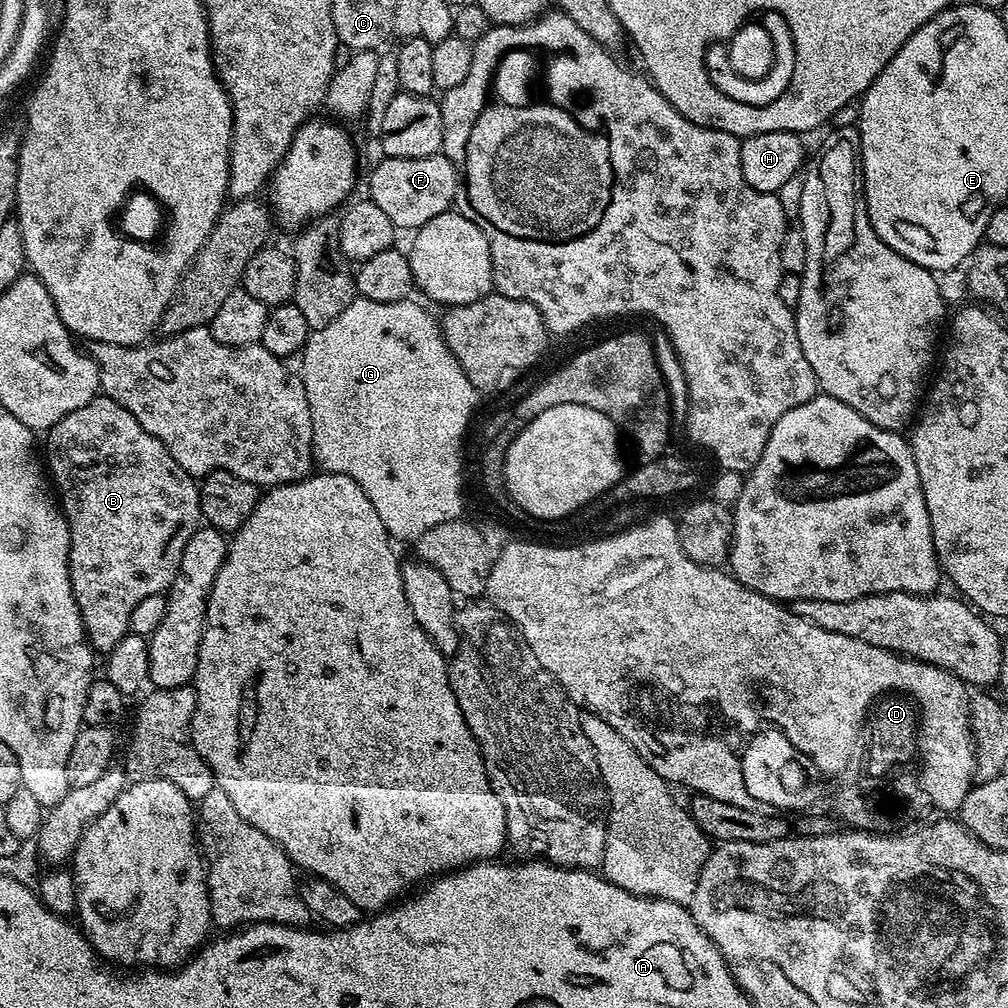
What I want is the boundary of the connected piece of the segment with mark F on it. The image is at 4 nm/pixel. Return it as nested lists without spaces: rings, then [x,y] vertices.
[[[447,155],[430,158],[394,158],[381,159],[381,164],[372,172],[368,180],[367,195],[394,222],[397,229],[415,230],[422,227],[430,218],[449,211],[453,207],[458,177],[456,165]]]

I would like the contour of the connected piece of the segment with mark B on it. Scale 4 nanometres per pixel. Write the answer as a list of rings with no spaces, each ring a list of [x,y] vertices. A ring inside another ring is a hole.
[[[97,394],[86,406],[78,406],[78,410],[66,414],[66,418],[62,418],[53,428],[47,429],[46,436],[48,436],[46,468],[50,473],[51,483],[58,493],[58,504],[68,519],[68,529],[70,530],[68,577],[72,583],[72,593],[84,623],[84,635],[87,643],[95,651],[97,648],[101,654],[107,654],[114,650],[114,646],[118,646],[118,642],[122,642],[124,636],[129,635],[130,614],[134,614],[134,606],[138,606],[138,602],[142,602],[142,598],[150,598],[150,594],[164,594],[171,588],[173,578],[180,571],[186,542],[190,542],[190,538],[202,524],[200,490],[194,477],[186,470],[182,470],[182,466],[178,466],[178,462],[174,462],[174,454],[170,454],[170,450],[166,450],[166,446],[162,446],[162,442],[158,442],[158,438],[154,438],[154,434],[150,434],[150,430],[146,430],[142,426],[142,422],[138,422],[138,418],[134,418],[134,414],[130,414],[130,410],[126,410],[126,406],[114,402],[106,395]]]

